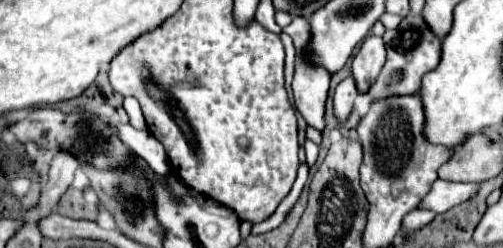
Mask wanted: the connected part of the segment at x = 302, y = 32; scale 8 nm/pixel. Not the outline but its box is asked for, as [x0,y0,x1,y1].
[283,17,309,53]

